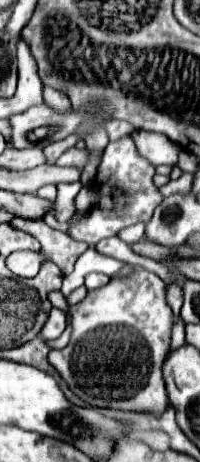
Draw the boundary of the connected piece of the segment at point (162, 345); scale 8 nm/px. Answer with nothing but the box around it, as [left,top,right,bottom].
[48,269,174,417]

